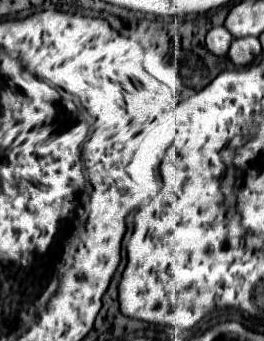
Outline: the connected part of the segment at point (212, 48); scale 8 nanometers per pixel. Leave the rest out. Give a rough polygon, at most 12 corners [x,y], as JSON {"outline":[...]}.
{"outline":[[225,26],[209,30],[205,46],[215,56],[229,52],[233,38]]}

